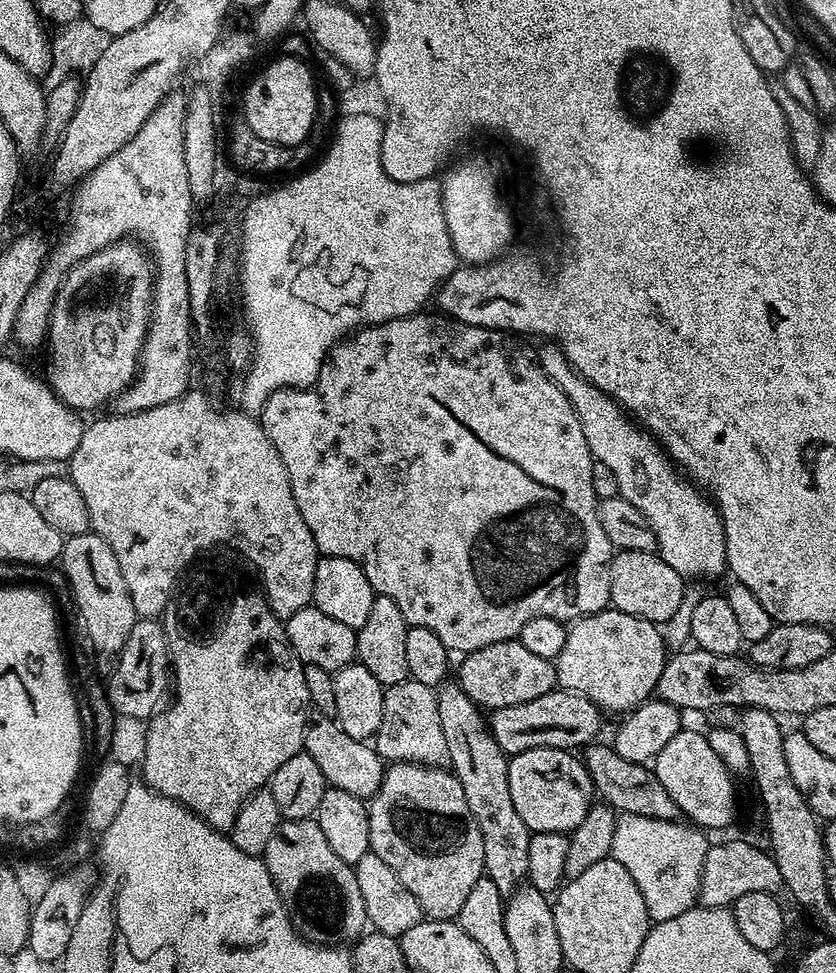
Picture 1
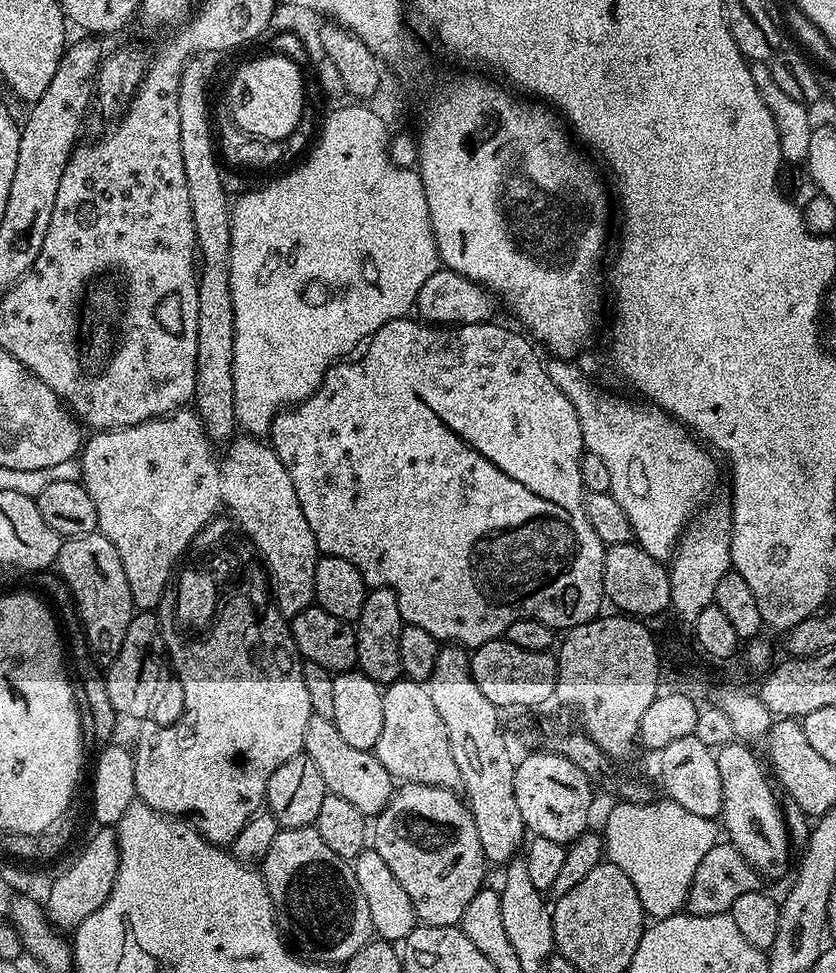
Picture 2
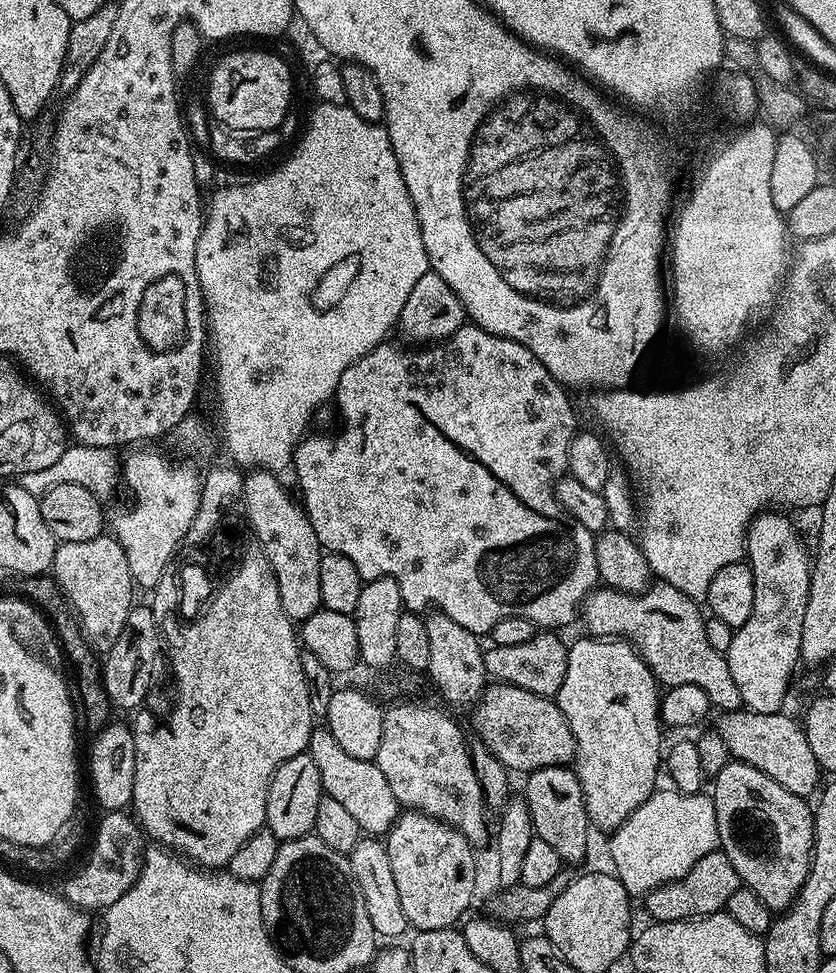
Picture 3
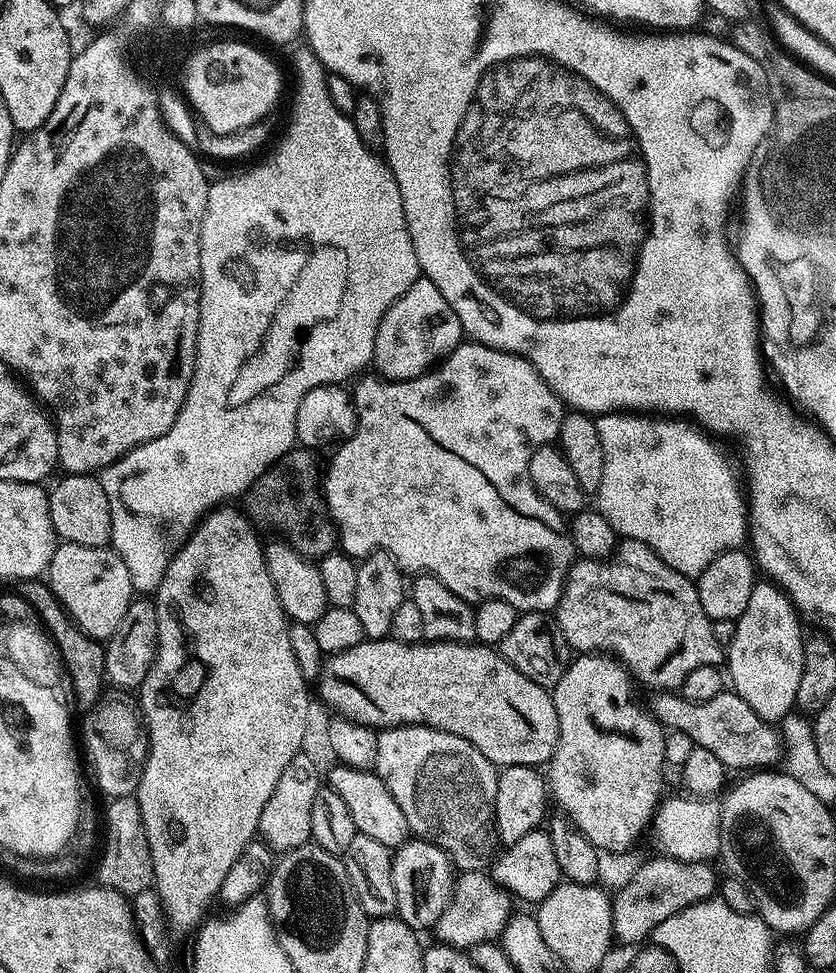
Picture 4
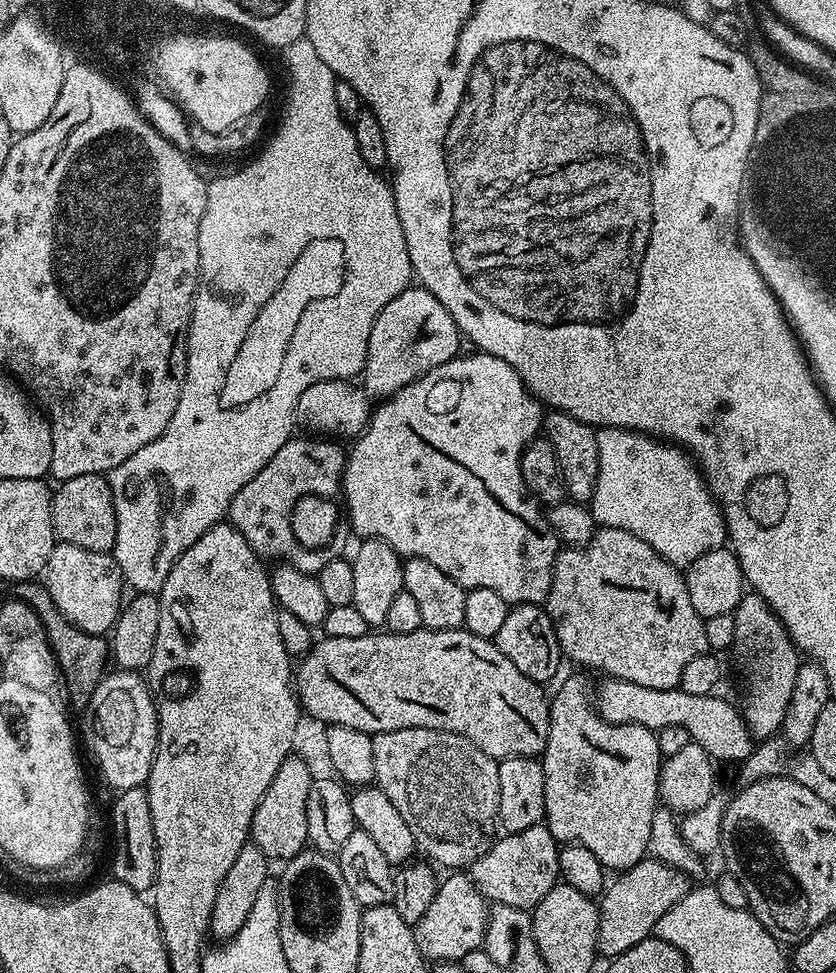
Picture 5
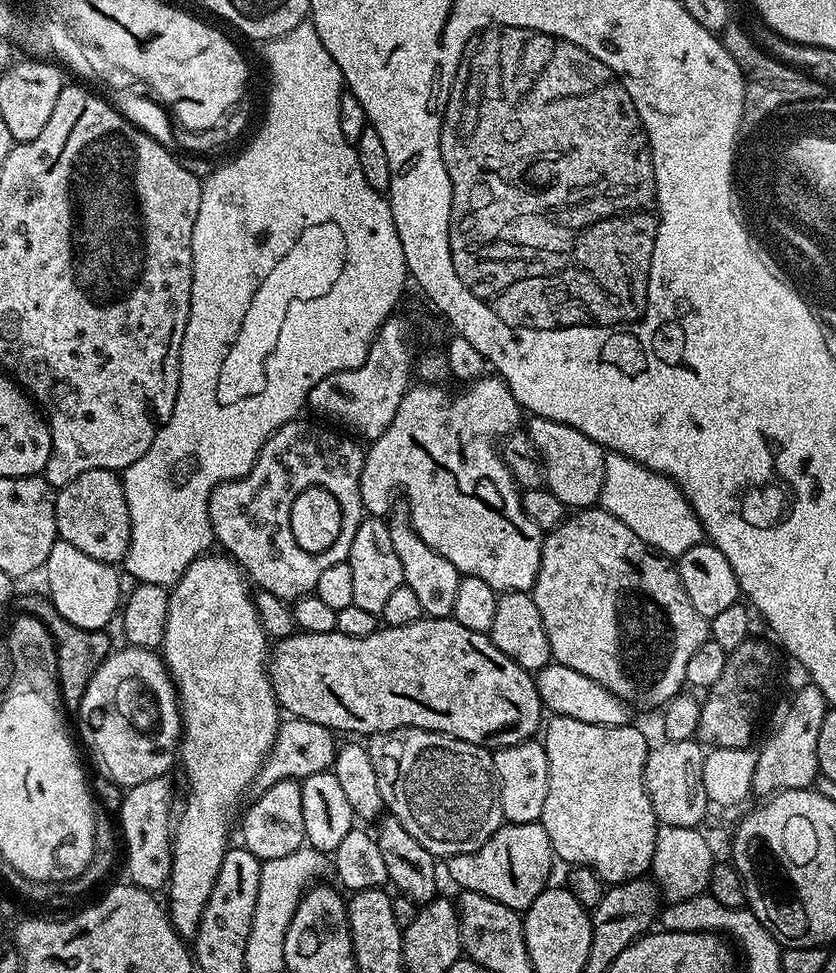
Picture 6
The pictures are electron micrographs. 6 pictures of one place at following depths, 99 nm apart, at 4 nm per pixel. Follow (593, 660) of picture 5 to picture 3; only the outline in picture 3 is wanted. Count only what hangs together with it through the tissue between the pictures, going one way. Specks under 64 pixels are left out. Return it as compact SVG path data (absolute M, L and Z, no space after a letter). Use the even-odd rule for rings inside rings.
M663 582L649 583L642 592L619 592L607 586L597 587L588 593L582 605L582 620L589 628L591 635L596 638L619 638L627 640L639 652L646 666L655 674L661 685L673 688L674 686L699 686L706 690L706 698L717 709L724 712L734 712L741 707L738 686L730 675L730 666L725 653L714 650L710 642L706 642L705 613L700 613L701 605L692 600L682 590L674 590L674 586Z

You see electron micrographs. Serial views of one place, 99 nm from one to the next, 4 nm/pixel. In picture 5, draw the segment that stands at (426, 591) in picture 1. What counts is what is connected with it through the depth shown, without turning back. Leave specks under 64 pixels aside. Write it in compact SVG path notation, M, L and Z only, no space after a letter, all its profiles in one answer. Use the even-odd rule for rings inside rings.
M476 350L473 351L473 356L464 356L465 354L457 354L450 362L446 362L442 366L438 366L434 370L430 370L422 378L418 378L414 382L410 382L410 386L406 386L402 390L398 390L392 396L381 399L379 403L375 405L374 411L369 419L367 428L355 437L354 443L356 444L351 449L350 447L346 452L346 459L344 462L344 475L342 477L342 504L348 507L348 520L352 523L351 531L357 532L357 537L375 538L377 540L385 540L392 549L402 558L409 556L421 556L426 562L431 562L433 566L438 566L438 570L442 570L442 574L446 574L454 582L458 582L463 586L465 590L470 588L485 588L486 590L494 590L498 594L502 594L502 598L508 600L509 605L515 606L518 604L539 604L543 605L548 598L548 591L552 585L552 579L554 578L554 566L556 565L556 558L562 551L562 545L560 543L560 537L556 535L556 532L550 526L545 509L542 507L539 500L529 492L526 482L522 478L520 473L520 456L524 452L524 448L532 440L537 439L538 433L541 431L546 415L545 409L542 407L539 400L529 392L528 388L522 382L522 378L514 370L514 366L510 366L510 362L502 362L502 358L494 358L490 354Z

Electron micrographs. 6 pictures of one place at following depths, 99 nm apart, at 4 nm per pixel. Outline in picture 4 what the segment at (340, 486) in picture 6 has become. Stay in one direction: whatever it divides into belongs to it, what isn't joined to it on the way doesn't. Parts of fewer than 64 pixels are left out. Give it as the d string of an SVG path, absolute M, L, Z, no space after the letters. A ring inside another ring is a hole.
M308 450L287 452L274 467L260 475L254 493L262 503L268 504L268 516L285 528L286 538L300 553L319 558L337 547L335 527L326 515L321 489L318 487L318 468L312 465L313 453Z

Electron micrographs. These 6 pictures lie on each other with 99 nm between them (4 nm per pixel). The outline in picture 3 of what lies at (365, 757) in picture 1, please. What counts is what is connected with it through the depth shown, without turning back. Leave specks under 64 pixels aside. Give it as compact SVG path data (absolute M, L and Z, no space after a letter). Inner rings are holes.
M324 726L313 727L307 753L314 758L314 766L318 766L318 778L322 778L324 795L336 799L354 817L361 833L380 838L392 829L392 823L400 815L402 806L394 798L390 782L386 782L386 774L382 774L376 763L346 754L346 750L334 742Z

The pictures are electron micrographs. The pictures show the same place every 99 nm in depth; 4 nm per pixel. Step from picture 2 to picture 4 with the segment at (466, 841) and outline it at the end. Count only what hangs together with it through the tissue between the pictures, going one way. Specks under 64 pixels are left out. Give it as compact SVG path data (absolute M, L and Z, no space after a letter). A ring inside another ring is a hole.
M419 838L405 840L395 849L392 857L396 915L417 930L435 929L438 918L442 918L446 906L452 900L457 875L451 858L438 845Z

